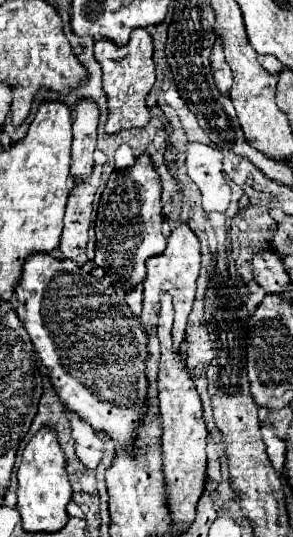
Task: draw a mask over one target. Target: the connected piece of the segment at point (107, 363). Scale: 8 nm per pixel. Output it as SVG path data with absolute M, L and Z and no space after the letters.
M37 253L33 257L29 257L23 265L23 277L21 277L21 285L23 285L23 291L25 291L25 329L33 341L33 347L35 351L39 353L41 361L45 367L49 367L51 371L51 383L53 383L53 389L57 391L61 403L65 407L69 407L71 411L75 411L81 419L85 419L95 431L105 431L109 433L109 437L119 445L123 447L125 451L133 453L135 451L135 431L141 423L141 417L145 415L147 411L147 377L145 377L145 361L147 361L147 339L145 339L145 331L139 323L139 319L133 319L127 303L125 303L125 297L123 293L117 293L113 287L105 287L97 277L93 277L91 273L83 273L79 269L77 263L73 261L67 261L67 259L55 259L51 255L43 255L43 253Z

